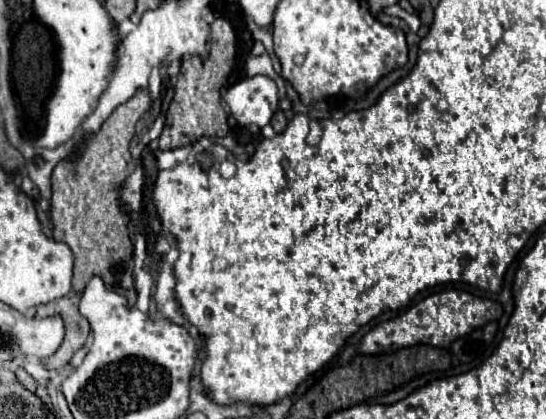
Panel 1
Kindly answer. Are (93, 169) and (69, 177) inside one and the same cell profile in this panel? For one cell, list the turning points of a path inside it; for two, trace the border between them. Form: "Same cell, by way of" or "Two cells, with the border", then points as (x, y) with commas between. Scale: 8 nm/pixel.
Same cell, by way of (82, 185)

